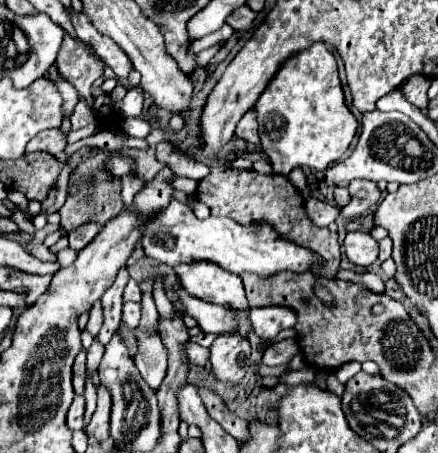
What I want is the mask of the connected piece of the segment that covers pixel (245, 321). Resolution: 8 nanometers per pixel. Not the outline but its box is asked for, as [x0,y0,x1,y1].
[177,289,251,339]

